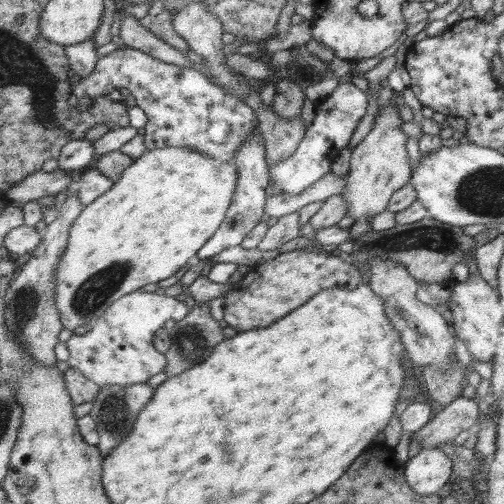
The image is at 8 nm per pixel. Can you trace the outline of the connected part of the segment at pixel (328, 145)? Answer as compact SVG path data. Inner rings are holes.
M346 78L330 95L317 103L316 108L320 116L315 118L313 124L306 130L294 154L272 163L272 167L269 168L269 180L274 182L274 192L296 196L331 173L329 158L338 150L348 147L358 122L366 114L367 98L366 92L358 89Z

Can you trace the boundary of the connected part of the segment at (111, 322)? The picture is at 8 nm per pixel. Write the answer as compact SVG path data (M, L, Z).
M141 289L125 294L92 324L94 328L86 334L75 335L66 342L69 350L67 360L70 367L79 370L88 380L105 387L112 384L130 386L146 383L149 378L160 374L167 363L165 354L159 352L152 340L154 334L168 320L178 323L189 314L184 301L165 294L146 292Z

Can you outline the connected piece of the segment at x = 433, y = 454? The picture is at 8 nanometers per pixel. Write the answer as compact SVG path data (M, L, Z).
M422 448L415 458L408 460L404 465L406 482L420 497L440 494L441 488L444 488L453 476L452 460L438 448Z

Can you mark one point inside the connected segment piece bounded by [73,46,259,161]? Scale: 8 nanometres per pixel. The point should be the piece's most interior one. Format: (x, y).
(184, 109)

